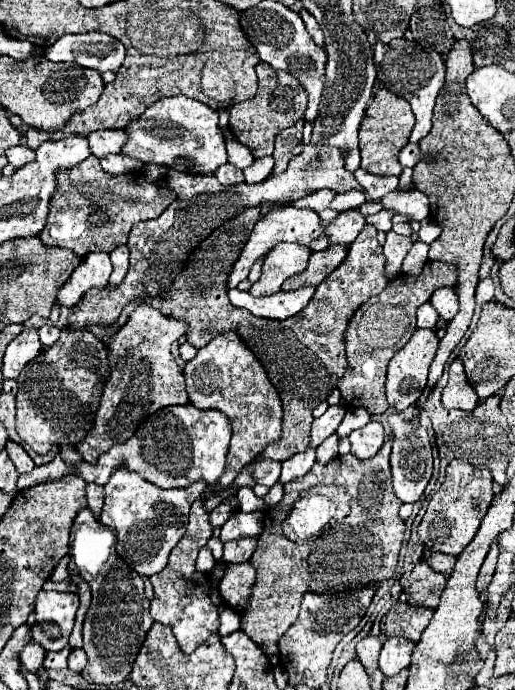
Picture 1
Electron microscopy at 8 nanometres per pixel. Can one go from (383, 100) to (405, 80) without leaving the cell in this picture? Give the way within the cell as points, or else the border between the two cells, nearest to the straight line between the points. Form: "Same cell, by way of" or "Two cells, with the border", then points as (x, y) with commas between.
Two cells, with the border (381, 86), (397, 96), (405, 98), (413, 109), (416, 122), (409, 136), (409, 143)

